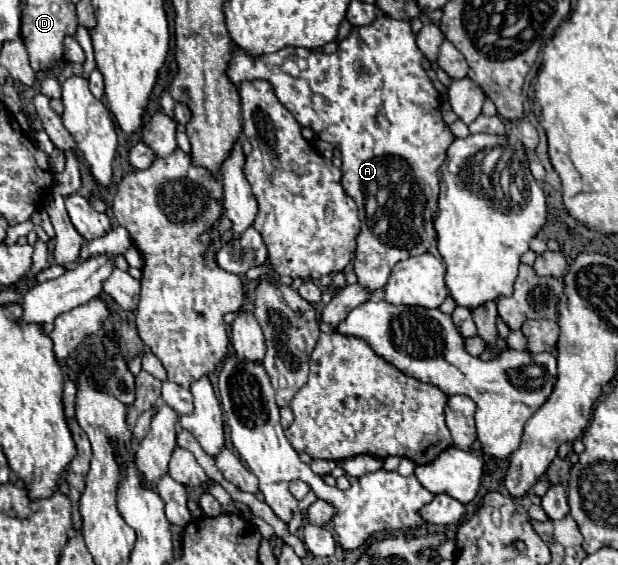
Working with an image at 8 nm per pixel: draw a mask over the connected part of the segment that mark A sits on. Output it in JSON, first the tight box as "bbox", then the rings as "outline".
{"bbox":[228,16,454,292],"outline":[[[380,16],[376,18],[370,26],[354,26],[352,32],[340,42],[338,50],[334,54],[324,54],[324,52],[310,52],[306,48],[284,48],[284,50],[278,50],[274,54],[266,54],[266,56],[260,56],[260,58],[250,58],[246,52],[238,50],[236,56],[232,58],[232,64],[230,64],[230,70],[228,70],[228,78],[236,84],[244,82],[244,80],[266,80],[272,84],[274,88],[274,94],[276,98],[292,112],[292,116],[298,120],[300,126],[306,126],[310,128],[320,140],[324,142],[330,142],[336,150],[342,152],[342,184],[344,184],[344,190],[346,194],[350,194],[356,204],[358,204],[358,216],[360,216],[360,224],[362,224],[362,230],[356,238],[356,254],[354,254],[354,272],[358,276],[358,282],[360,286],[364,286],[368,292],[378,292],[378,290],[384,290],[388,278],[390,278],[390,272],[392,268],[408,258],[408,256],[416,256],[416,254],[424,254],[428,252],[428,248],[432,244],[436,244],[436,228],[434,228],[434,220],[438,216],[438,168],[442,166],[444,158],[446,158],[446,150],[450,146],[450,142],[454,140],[454,136],[450,134],[446,122],[442,120],[442,114],[440,114],[440,94],[436,92],[436,88],[432,86],[426,70],[422,68],[422,52],[418,50],[416,46],[416,38],[410,30],[410,22],[402,22],[402,20],[394,20],[394,18],[388,18],[388,16]]]}

